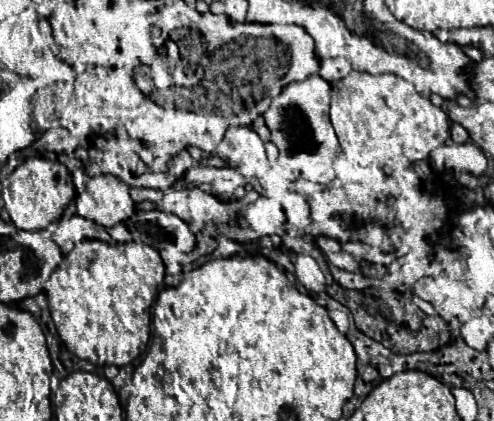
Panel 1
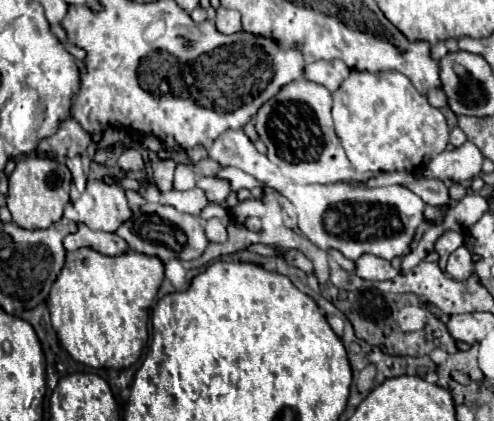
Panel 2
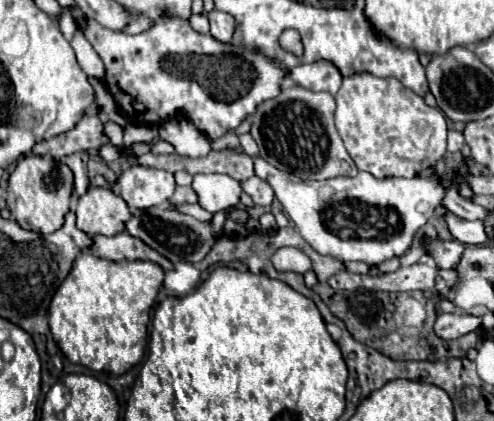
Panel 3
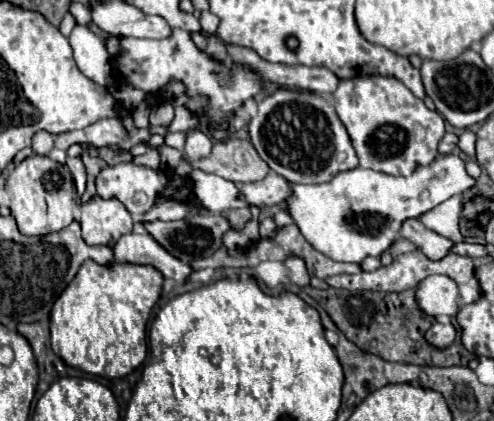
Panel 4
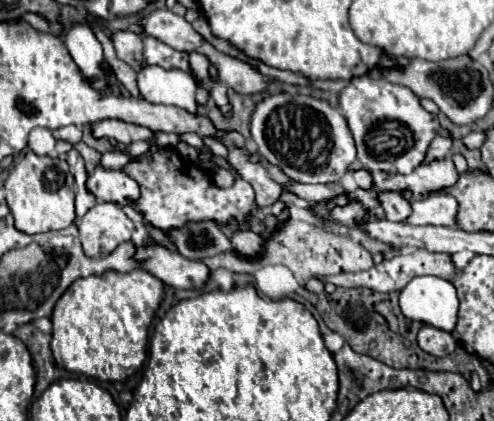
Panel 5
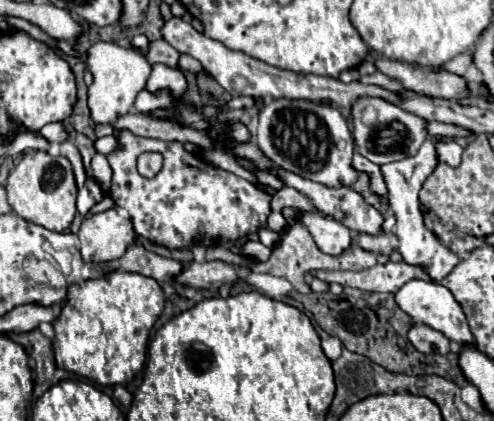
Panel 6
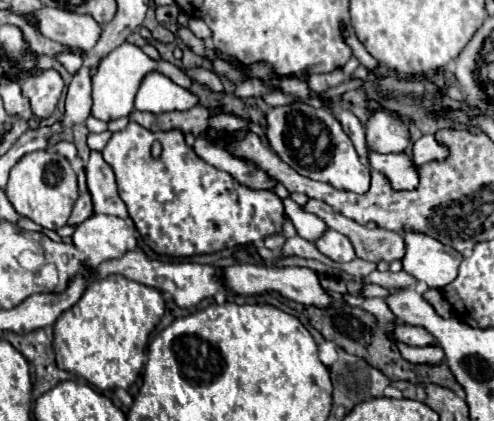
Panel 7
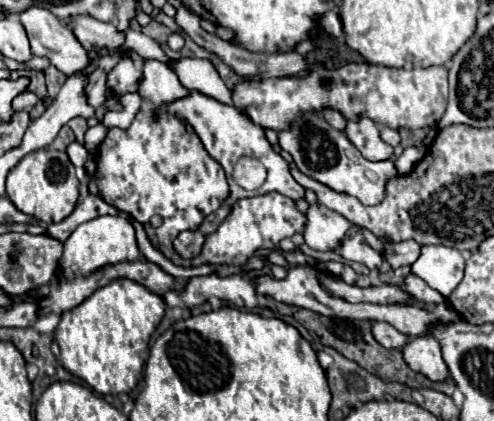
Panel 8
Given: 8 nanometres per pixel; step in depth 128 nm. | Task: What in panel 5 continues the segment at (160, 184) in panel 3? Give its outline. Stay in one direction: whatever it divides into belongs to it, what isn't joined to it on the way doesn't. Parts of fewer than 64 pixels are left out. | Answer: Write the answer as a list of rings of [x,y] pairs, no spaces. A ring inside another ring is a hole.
[[[98,166],[88,176],[86,188],[102,202],[114,202],[118,206],[130,206],[140,198],[140,184],[124,170],[106,170]]]

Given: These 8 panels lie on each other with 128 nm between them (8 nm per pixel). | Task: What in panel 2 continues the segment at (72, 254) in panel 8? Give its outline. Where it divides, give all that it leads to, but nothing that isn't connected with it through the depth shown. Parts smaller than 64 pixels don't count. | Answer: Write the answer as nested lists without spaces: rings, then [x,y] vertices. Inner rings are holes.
[[[88,180],[86,190],[74,202],[74,208],[80,222],[102,232],[116,232],[116,228],[132,216],[124,190],[118,184],[106,184],[104,180]]]

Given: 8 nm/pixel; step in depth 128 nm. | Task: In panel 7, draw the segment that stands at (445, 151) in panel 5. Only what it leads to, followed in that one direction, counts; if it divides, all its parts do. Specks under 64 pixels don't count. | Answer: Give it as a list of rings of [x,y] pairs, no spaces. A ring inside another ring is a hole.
[[[370,152],[368,162],[396,190],[412,190],[420,182],[420,170],[414,164],[414,158],[412,158],[410,152],[408,154],[406,152],[402,152],[402,154],[376,154],[376,152]],[[402,232],[402,238],[406,244],[406,254],[402,258],[404,270],[416,280],[442,290],[456,278],[462,262],[460,252],[440,244],[432,236],[424,236],[422,232]]]

